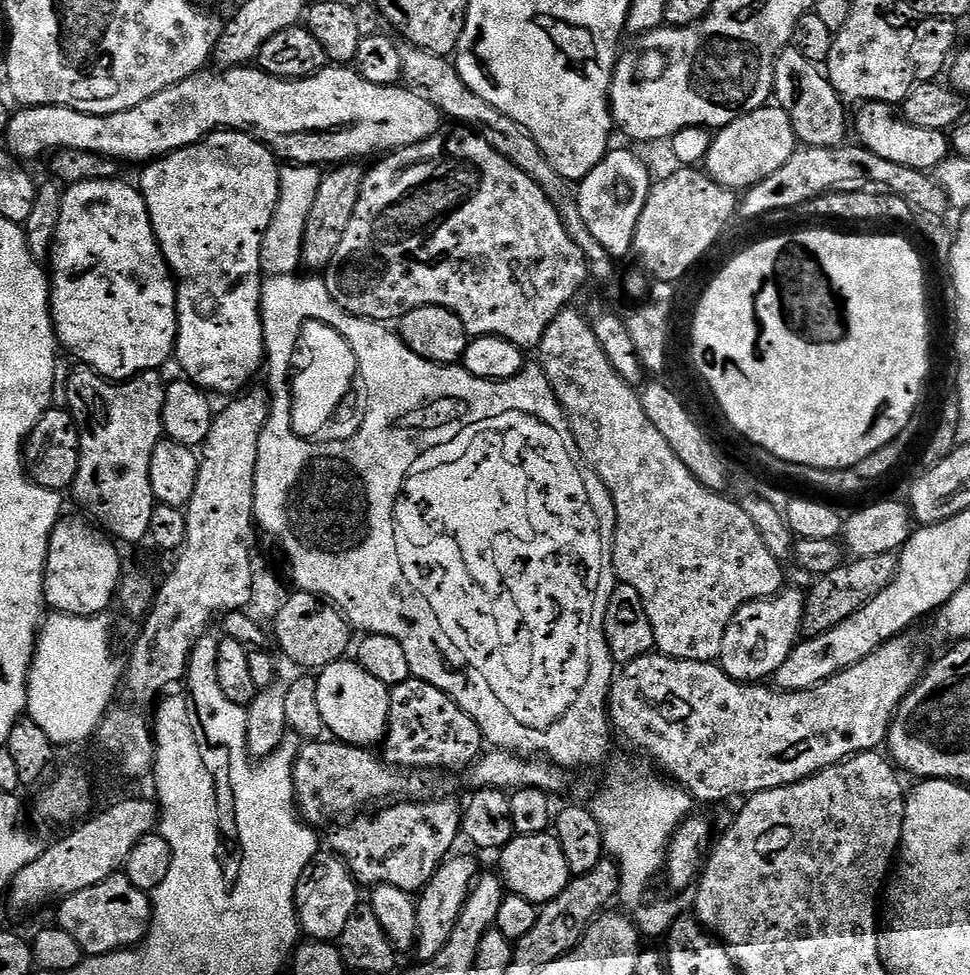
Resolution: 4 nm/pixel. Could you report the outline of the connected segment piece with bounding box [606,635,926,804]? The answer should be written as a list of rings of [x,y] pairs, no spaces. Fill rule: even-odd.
[[[907,635],[896,636],[893,640],[885,642],[878,650],[874,650],[874,654],[862,658],[862,662],[858,662],[854,666],[826,678],[821,684],[797,692],[785,692],[764,682],[735,680],[726,675],[724,669],[716,662],[703,664],[693,660],[670,658],[663,654],[649,654],[637,660],[632,660],[619,669],[618,675],[613,679],[612,686],[608,690],[608,703],[606,705],[608,718],[617,737],[625,736],[634,747],[641,748],[648,756],[653,756],[656,759],[657,766],[661,768],[658,768],[659,771],[667,774],[681,788],[686,789],[692,795],[693,801],[705,800],[706,803],[712,804],[715,800],[726,799],[727,796],[747,798],[755,792],[765,792],[766,790],[781,788],[787,784],[797,784],[799,780],[805,780],[807,776],[812,776],[815,772],[821,772],[830,766],[839,764],[841,760],[847,760],[849,756],[879,749],[888,739],[888,728],[892,725],[892,720],[900,708],[900,703],[912,693],[913,686],[920,681],[921,675],[926,668],[923,654],[915,652],[908,639]]]

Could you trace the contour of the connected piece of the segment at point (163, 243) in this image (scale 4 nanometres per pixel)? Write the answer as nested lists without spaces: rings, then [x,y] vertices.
[[[221,130],[211,132],[209,136],[191,144],[185,148],[180,148],[177,152],[169,152],[166,156],[161,156],[149,163],[148,168],[140,176],[138,187],[140,195],[146,202],[146,210],[150,214],[152,229],[156,235],[158,246],[162,250],[164,260],[171,268],[176,286],[176,351],[174,353],[175,363],[180,363],[180,368],[185,377],[191,379],[192,383],[203,388],[209,394],[215,392],[228,392],[227,394],[239,394],[253,383],[256,371],[261,371],[266,360],[264,350],[264,319],[260,316],[260,285],[262,283],[262,273],[260,270],[260,255],[262,254],[262,242],[270,222],[274,218],[274,210],[278,202],[280,193],[280,170],[276,156],[271,149],[262,141],[256,140],[252,135],[245,132],[230,132]]]

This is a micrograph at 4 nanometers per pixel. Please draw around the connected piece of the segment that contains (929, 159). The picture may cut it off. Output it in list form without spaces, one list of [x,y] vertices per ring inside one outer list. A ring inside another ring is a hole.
[[[869,100],[859,105],[860,113],[854,116],[854,136],[859,143],[880,159],[897,163],[898,166],[912,168],[927,173],[950,156],[950,140],[944,132],[922,130],[914,126],[893,105]]]

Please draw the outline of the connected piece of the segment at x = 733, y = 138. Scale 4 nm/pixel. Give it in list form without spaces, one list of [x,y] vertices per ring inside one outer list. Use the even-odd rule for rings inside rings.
[[[765,106],[744,113],[712,136],[712,145],[706,157],[706,171],[722,186],[747,190],[786,165],[797,147],[794,126],[788,115],[778,106]]]

